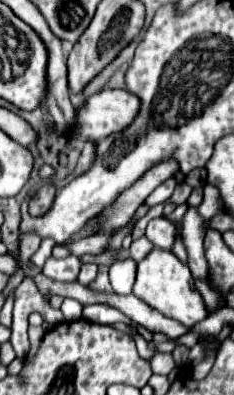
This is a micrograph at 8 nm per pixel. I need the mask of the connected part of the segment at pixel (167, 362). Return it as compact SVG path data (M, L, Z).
M149 342L149 348L151 348L151 352L153 352L151 362L149 362L151 368L153 368L153 372L167 376L167 374L173 370L173 356L167 354L167 352L159 352L153 342Z

